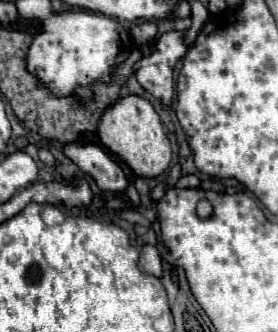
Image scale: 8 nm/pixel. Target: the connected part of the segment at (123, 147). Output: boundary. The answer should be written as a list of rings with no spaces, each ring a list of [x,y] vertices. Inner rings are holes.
[[[126,95],[112,103],[112,107],[106,107],[104,115],[100,117],[98,137],[102,145],[124,159],[136,175],[158,177],[170,165],[172,149],[160,115],[156,113],[154,105],[140,95]]]

